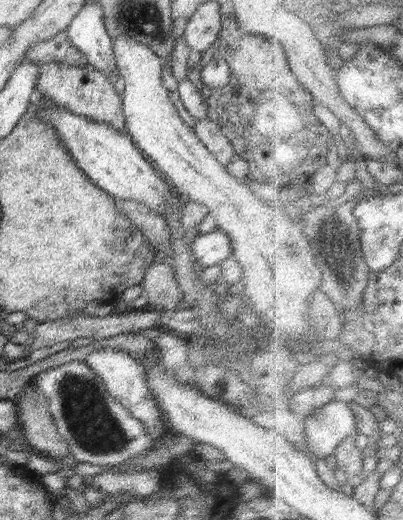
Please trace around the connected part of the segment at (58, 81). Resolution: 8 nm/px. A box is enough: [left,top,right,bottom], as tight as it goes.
[36,63,125,132]

